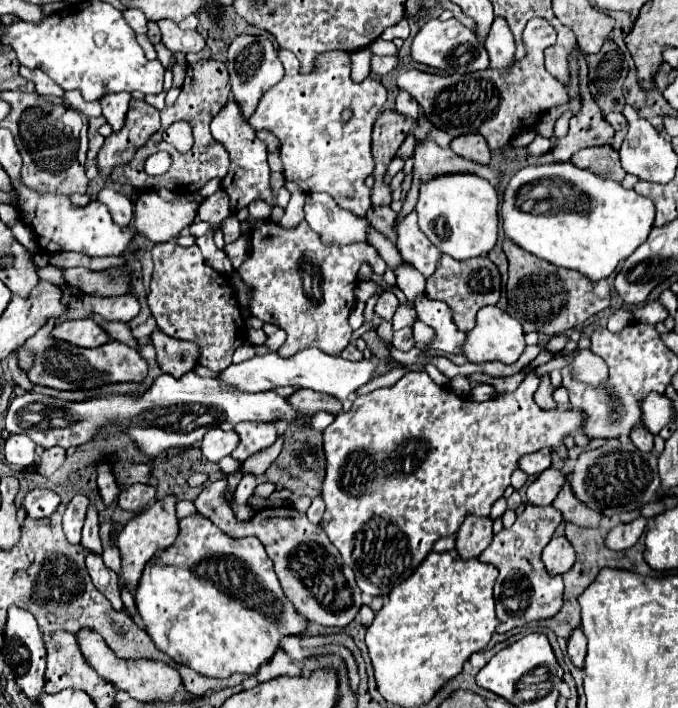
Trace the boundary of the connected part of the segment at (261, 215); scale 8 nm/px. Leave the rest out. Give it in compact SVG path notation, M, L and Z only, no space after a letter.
M252 201L252 203L248 205L248 211L250 211L250 215L248 215L250 229L256 225L256 221L260 221L260 219L270 219L270 205L264 203L264 201Z

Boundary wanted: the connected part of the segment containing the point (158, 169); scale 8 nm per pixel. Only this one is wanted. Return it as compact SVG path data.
M160 151L151 155L145 162L144 170L150 175L162 175L171 166L171 157L168 152Z

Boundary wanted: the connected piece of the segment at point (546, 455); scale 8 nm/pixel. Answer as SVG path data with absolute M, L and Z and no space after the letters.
M544 449L544 451L536 451L532 455L526 455L520 459L520 469L532 477L538 477L542 471L546 471L552 463L552 457L550 457L550 449Z

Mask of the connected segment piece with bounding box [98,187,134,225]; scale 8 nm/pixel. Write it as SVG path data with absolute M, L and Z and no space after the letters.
M110 187L102 189L98 193L98 199L110 209L110 215L112 215L114 223L128 225L132 221L132 211L134 211L132 203L130 203L128 197L124 197L122 193L118 193L116 189L110 189Z

